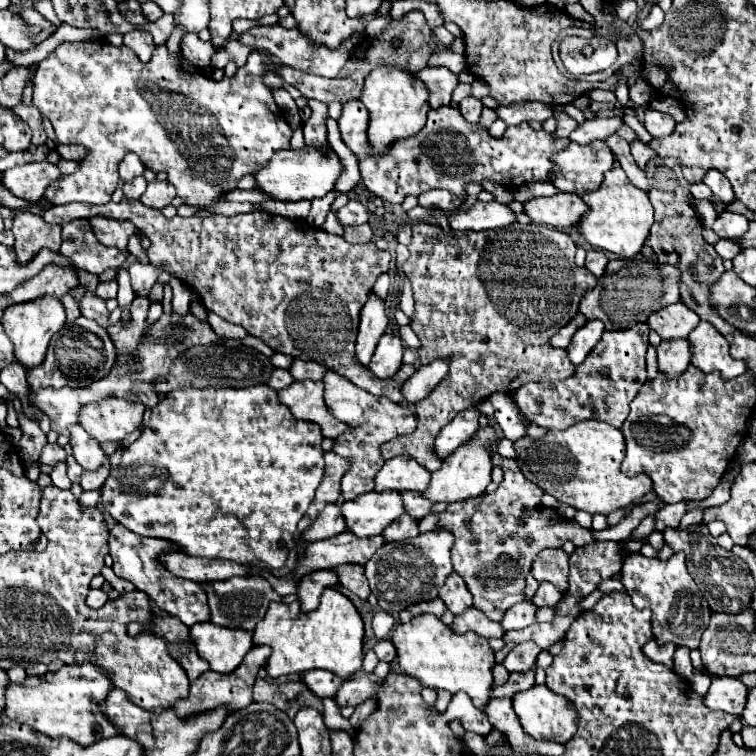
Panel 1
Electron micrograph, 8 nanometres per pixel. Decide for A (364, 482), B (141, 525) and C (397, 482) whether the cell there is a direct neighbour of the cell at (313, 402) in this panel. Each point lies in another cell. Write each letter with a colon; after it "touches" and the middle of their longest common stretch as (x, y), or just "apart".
A: touches (332, 413)
B: touches (297, 417)
C: apart

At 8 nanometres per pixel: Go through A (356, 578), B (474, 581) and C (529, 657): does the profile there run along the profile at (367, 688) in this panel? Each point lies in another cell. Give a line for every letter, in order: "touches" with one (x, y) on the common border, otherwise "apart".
A: apart
B: apart
C: apart

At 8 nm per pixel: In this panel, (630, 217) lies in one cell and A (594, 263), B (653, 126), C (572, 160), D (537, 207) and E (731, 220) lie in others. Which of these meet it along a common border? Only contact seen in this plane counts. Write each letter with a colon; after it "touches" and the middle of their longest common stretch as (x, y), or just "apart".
A: touches (602, 250)
B: apart
C: touches (601, 182)
D: touches (585, 212)
E: apart

